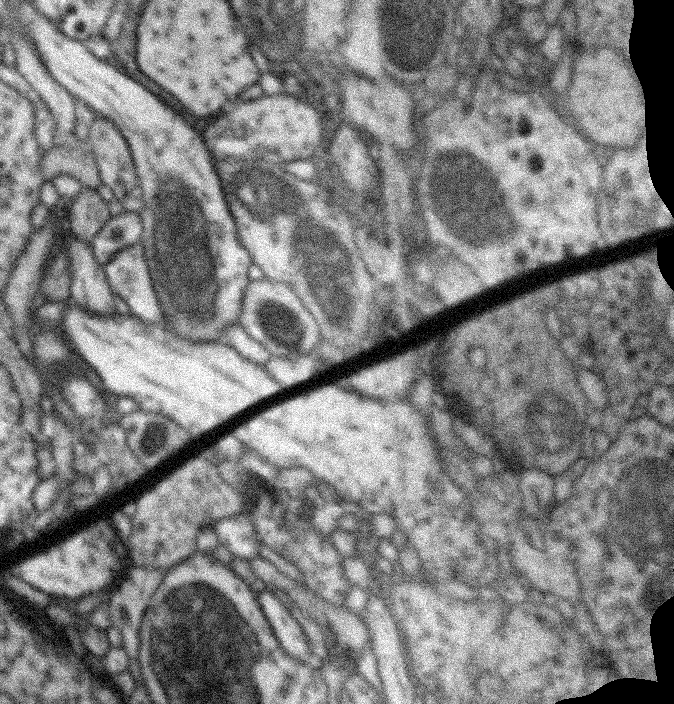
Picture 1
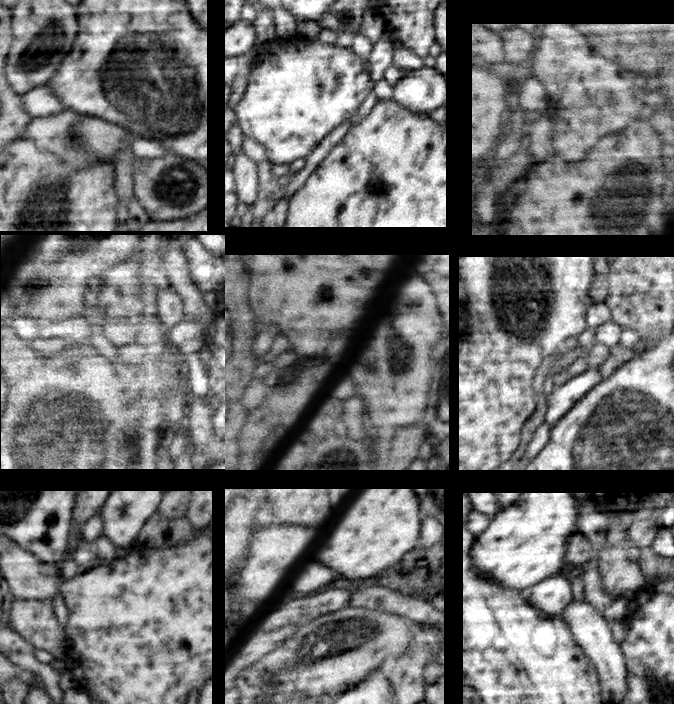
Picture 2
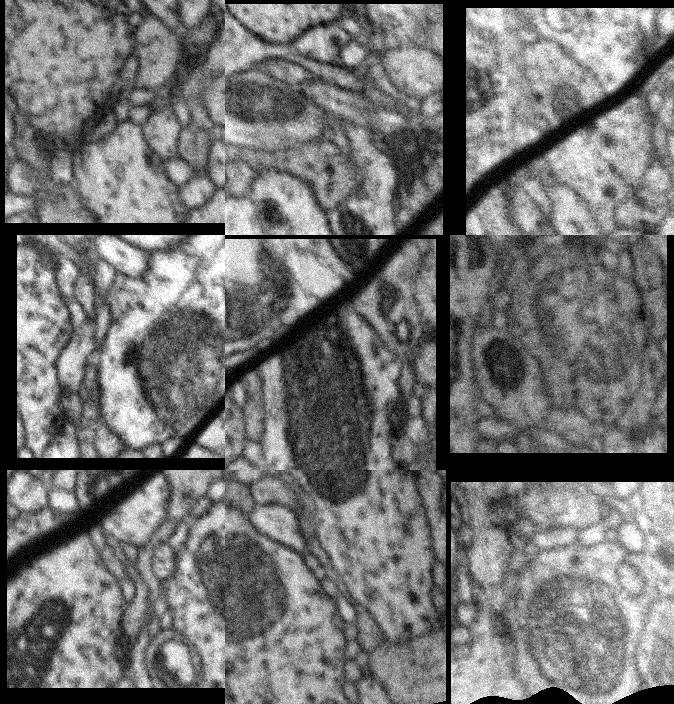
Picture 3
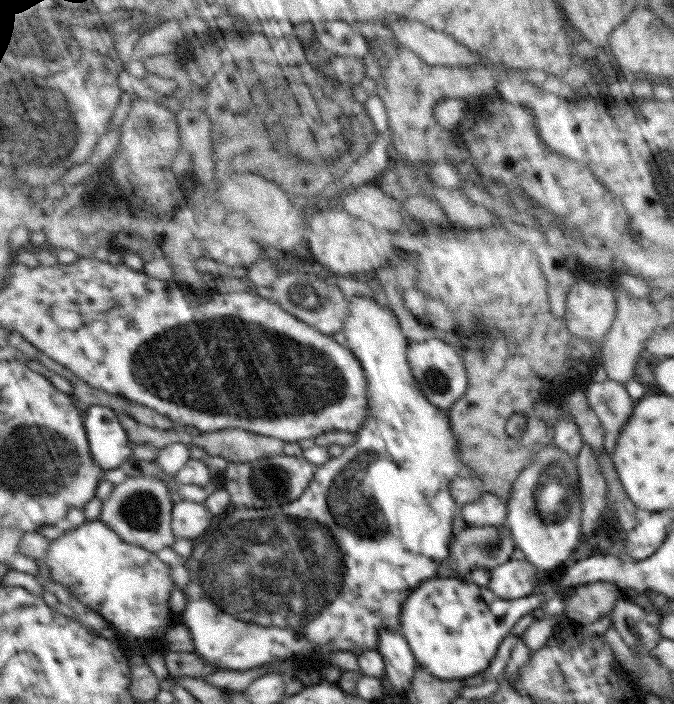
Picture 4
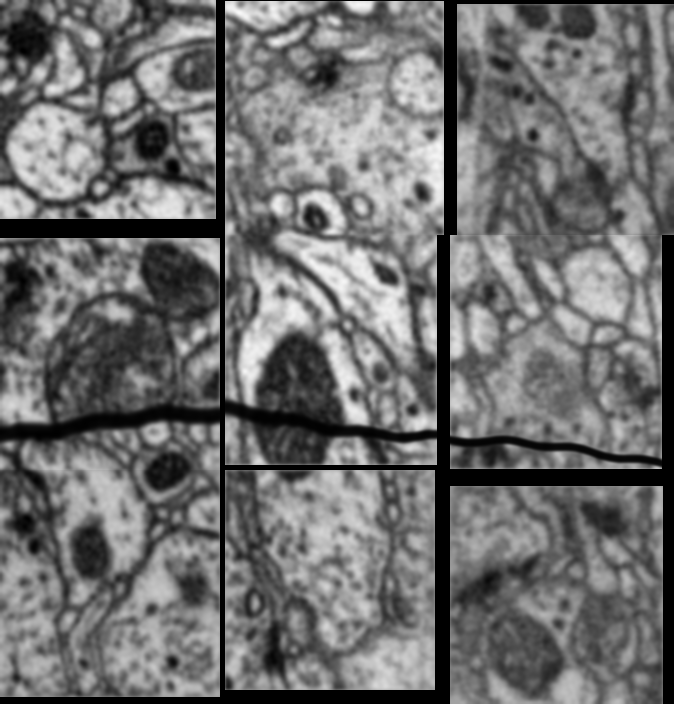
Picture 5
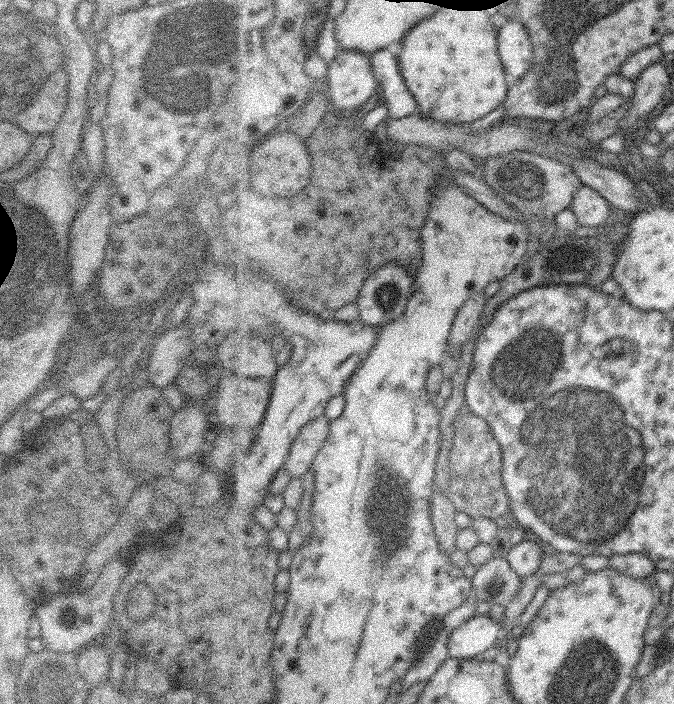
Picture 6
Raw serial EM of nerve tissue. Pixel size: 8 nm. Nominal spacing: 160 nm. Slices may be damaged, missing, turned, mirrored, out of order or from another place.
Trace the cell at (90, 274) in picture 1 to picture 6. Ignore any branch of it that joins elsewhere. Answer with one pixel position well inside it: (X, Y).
(588, 208)

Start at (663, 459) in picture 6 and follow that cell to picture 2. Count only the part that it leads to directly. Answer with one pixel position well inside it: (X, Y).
(142, 65)

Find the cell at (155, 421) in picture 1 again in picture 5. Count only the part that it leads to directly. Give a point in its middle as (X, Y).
(208, 375)

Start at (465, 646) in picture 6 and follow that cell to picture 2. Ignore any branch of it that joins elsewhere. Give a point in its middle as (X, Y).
(562, 398)

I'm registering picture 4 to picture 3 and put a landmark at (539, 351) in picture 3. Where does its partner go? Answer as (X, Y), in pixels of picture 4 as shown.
(269, 162)

